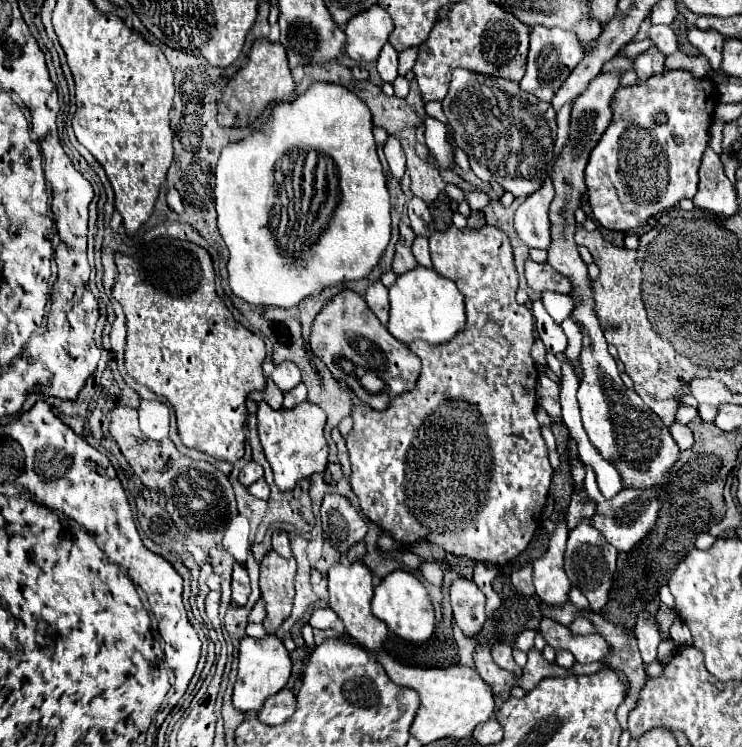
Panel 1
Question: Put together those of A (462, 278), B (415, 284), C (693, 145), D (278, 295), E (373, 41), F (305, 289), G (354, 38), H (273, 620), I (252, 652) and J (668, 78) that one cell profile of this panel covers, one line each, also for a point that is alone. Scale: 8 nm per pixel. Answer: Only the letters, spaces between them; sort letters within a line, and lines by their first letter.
A
B
C J
D F
E G
H
I

